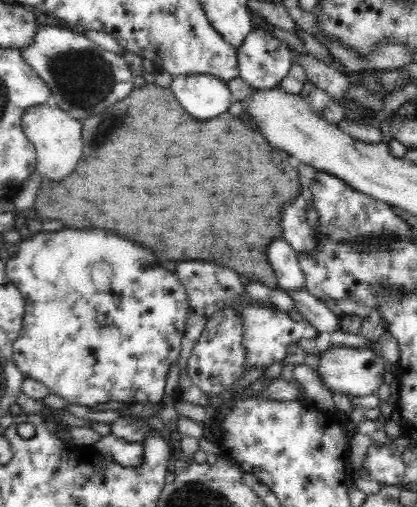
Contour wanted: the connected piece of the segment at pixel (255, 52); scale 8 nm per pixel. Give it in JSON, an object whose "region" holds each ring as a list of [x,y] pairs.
{"region":[[[259,28],[251,29],[236,51],[238,52],[238,76],[253,90],[281,87],[282,81],[295,64],[291,50],[285,41],[277,39],[277,37]]]}

